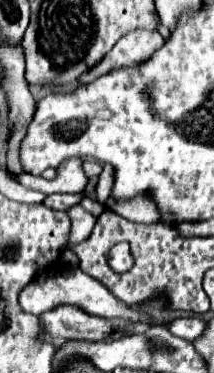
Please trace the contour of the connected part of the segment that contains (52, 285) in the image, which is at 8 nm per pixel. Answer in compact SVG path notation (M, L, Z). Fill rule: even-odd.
M76 269L76 271L56 271L52 275L44 273L38 275L38 279L32 279L18 295L18 305L22 307L22 311L30 313L30 315L40 315L44 311L50 311L58 305L78 305L80 309L86 309L88 313L94 313L96 317L104 317L104 319L122 319L122 321L142 321L142 323L150 323L148 315L130 309L128 305L124 305L122 301L118 301L100 281L92 279L90 275L86 275L84 271Z

